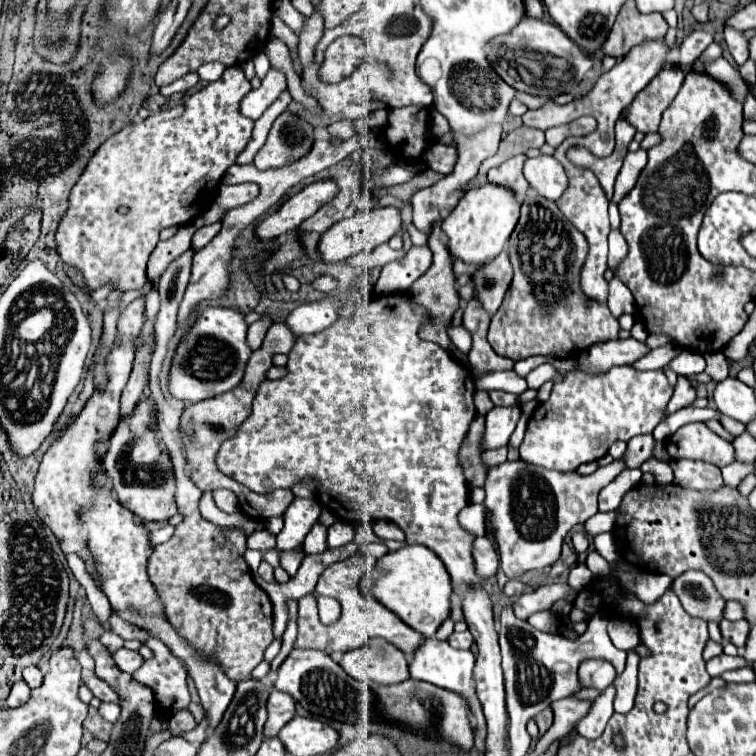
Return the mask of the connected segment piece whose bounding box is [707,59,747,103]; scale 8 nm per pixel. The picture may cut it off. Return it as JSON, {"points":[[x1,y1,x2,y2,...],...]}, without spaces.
{"points":[[717,59,711,65,707,65,707,73,719,81,721,85,725,85,729,89,729,93,733,95,733,99,737,99,739,103,745,103,747,97,747,85,741,79,739,71,725,59]]}

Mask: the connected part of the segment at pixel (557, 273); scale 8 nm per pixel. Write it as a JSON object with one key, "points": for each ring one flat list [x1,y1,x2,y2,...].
{"points":[[527,195,521,203,521,217,509,239,509,257,515,271,511,287,491,319,489,343,495,353,509,357,513,361,531,357,531,355,551,355,559,351,577,353,589,349,595,343,619,339,619,321,611,315,605,303,595,303,587,299,579,287,579,271,587,257,585,237,565,219,565,215,553,205,553,201,543,199,541,195]]}

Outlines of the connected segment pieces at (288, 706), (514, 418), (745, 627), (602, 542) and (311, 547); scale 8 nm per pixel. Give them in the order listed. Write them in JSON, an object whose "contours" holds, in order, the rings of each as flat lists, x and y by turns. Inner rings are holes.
{"contours":[[[271,691,267,699,267,723,265,737,277,737,281,727,295,717,295,699,281,691]],[[517,405,513,407,493,407,487,413,487,423,481,439,481,449,499,449,509,443,511,433,515,431,515,425,519,421,521,409]],[[723,619,719,623,719,627,721,627,721,635,723,635,725,641,733,643,737,649,745,647,747,631,749,631,749,623,745,619,741,619,741,621,727,621,727,619]],[[601,533,601,535,593,537,593,545,595,545,595,551,603,559,607,559,609,563,613,563,613,561,619,559,619,553,617,553,617,547,615,547,615,541,613,541,611,533]],[[315,523,313,529,309,531,309,535,305,537,303,551,307,555,315,555,315,553,327,551,327,529,321,523]]]}

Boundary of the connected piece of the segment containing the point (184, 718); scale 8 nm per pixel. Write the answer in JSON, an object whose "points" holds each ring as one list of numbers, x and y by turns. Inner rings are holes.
{"points":[[179,711,179,715,173,715,169,719,169,731,171,731,173,737,181,737,183,733,195,729,195,725,197,723,195,723,195,719,189,711]]}

